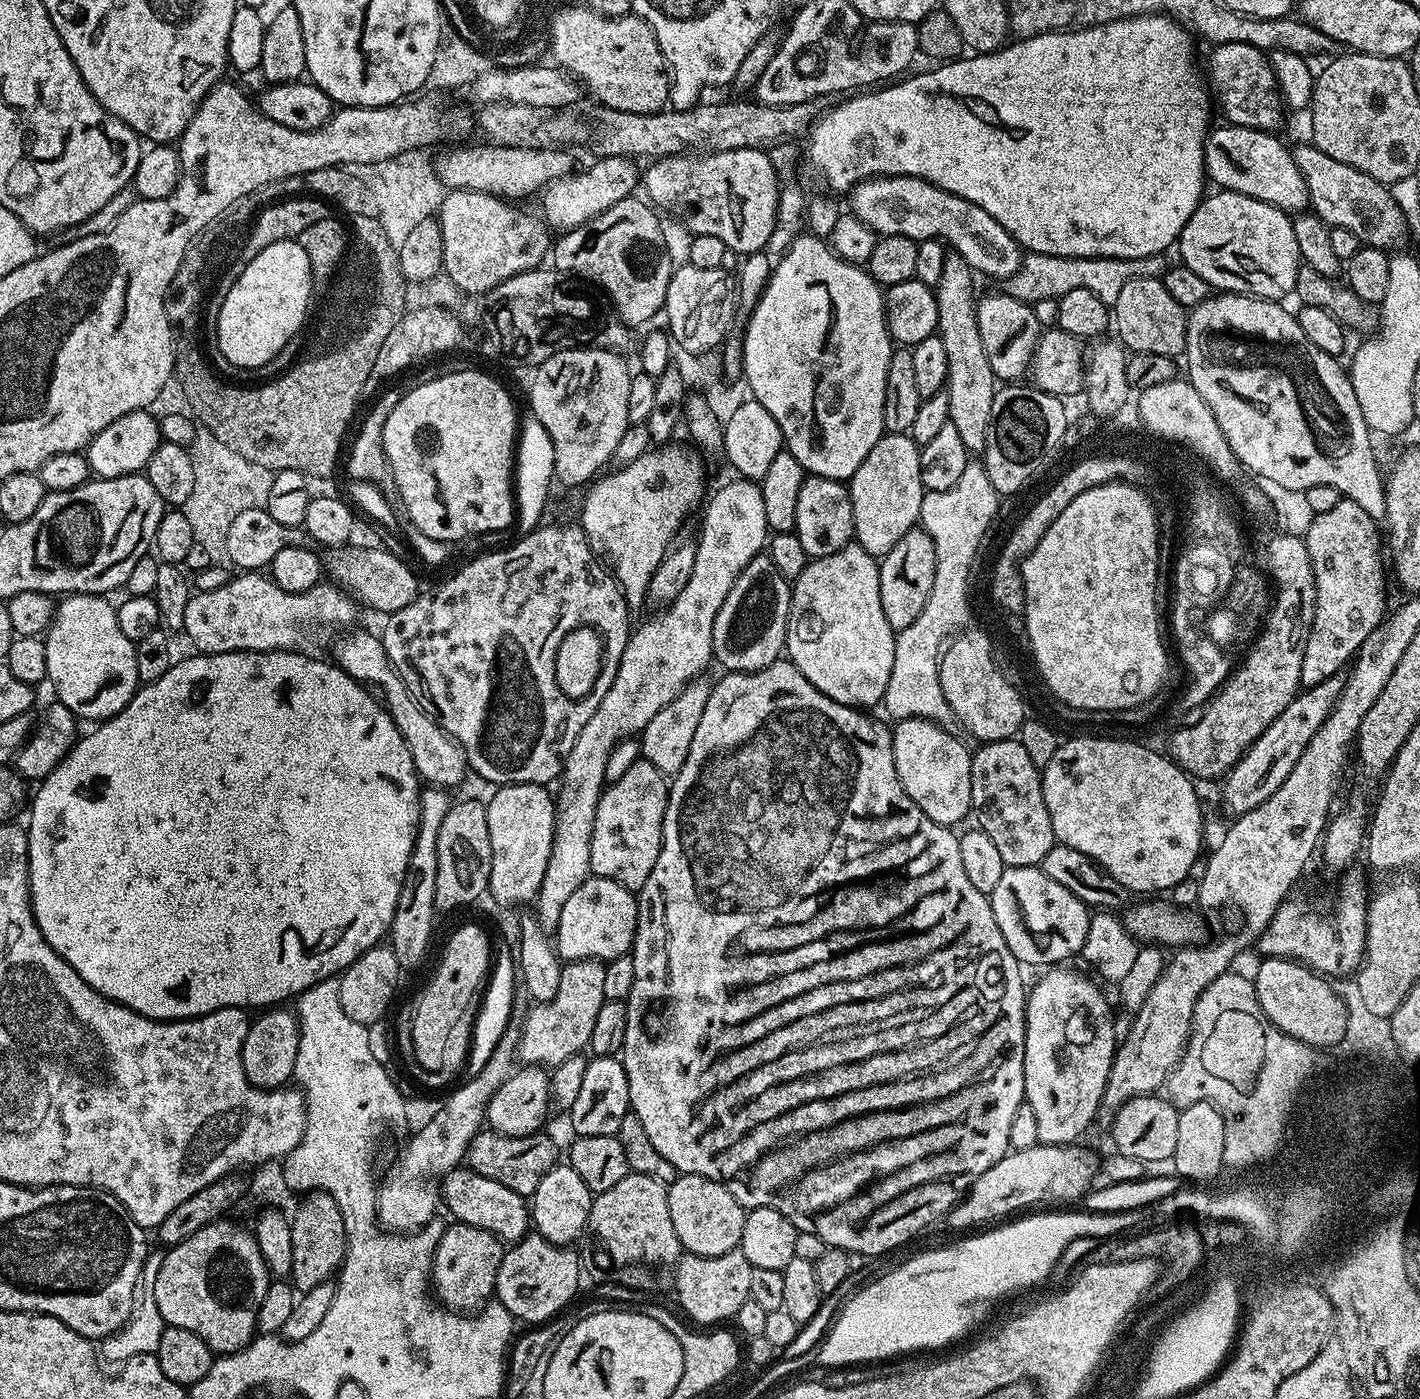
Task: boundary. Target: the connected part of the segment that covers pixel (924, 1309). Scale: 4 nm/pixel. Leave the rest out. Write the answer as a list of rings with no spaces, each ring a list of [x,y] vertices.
[[[1140,1208],[1116,1213],[1060,1211],[1064,1210],[1024,1214],[1016,1218],[1021,1220],[1013,1219],[989,1227],[984,1230],[989,1232],[981,1236],[972,1236],[957,1244],[948,1242],[938,1250],[917,1252],[909,1255],[909,1260],[893,1272],[878,1277],[873,1284],[865,1283],[841,1308],[840,1315],[832,1321],[827,1336],[819,1345],[823,1367],[865,1365],[907,1353],[923,1353],[930,1348],[944,1348],[962,1339],[975,1324],[982,1323],[995,1300],[1003,1301],[1013,1294],[1040,1286],[1036,1284],[1051,1274],[1060,1255],[1075,1240],[1083,1236],[1112,1238],[1127,1233],[1127,1228],[1141,1227]]]

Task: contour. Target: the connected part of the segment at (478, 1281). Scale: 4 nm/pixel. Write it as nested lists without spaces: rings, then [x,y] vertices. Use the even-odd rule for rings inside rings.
[[[452,1222],[452,1225],[449,1223],[432,1259],[430,1284],[435,1299],[443,1307],[461,1314],[471,1313],[485,1302],[491,1301],[496,1290],[498,1266],[505,1251],[505,1245],[487,1228],[459,1222]]]

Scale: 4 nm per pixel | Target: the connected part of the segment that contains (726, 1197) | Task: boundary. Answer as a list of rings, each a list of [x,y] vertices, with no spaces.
[[[680,1174],[672,1184],[667,1185],[667,1189],[670,1222],[674,1222],[674,1234],[678,1234],[678,1242],[685,1253],[694,1256],[717,1256],[739,1249],[746,1209],[737,1202],[734,1194],[730,1194],[730,1190],[720,1185],[719,1180]]]

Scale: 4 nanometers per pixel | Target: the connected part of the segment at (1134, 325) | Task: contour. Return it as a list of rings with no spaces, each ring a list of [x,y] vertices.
[[[1139,276],[1125,280],[1114,297],[1114,332],[1129,353],[1145,352],[1180,358],[1188,346],[1188,312],[1166,290],[1163,279]]]

